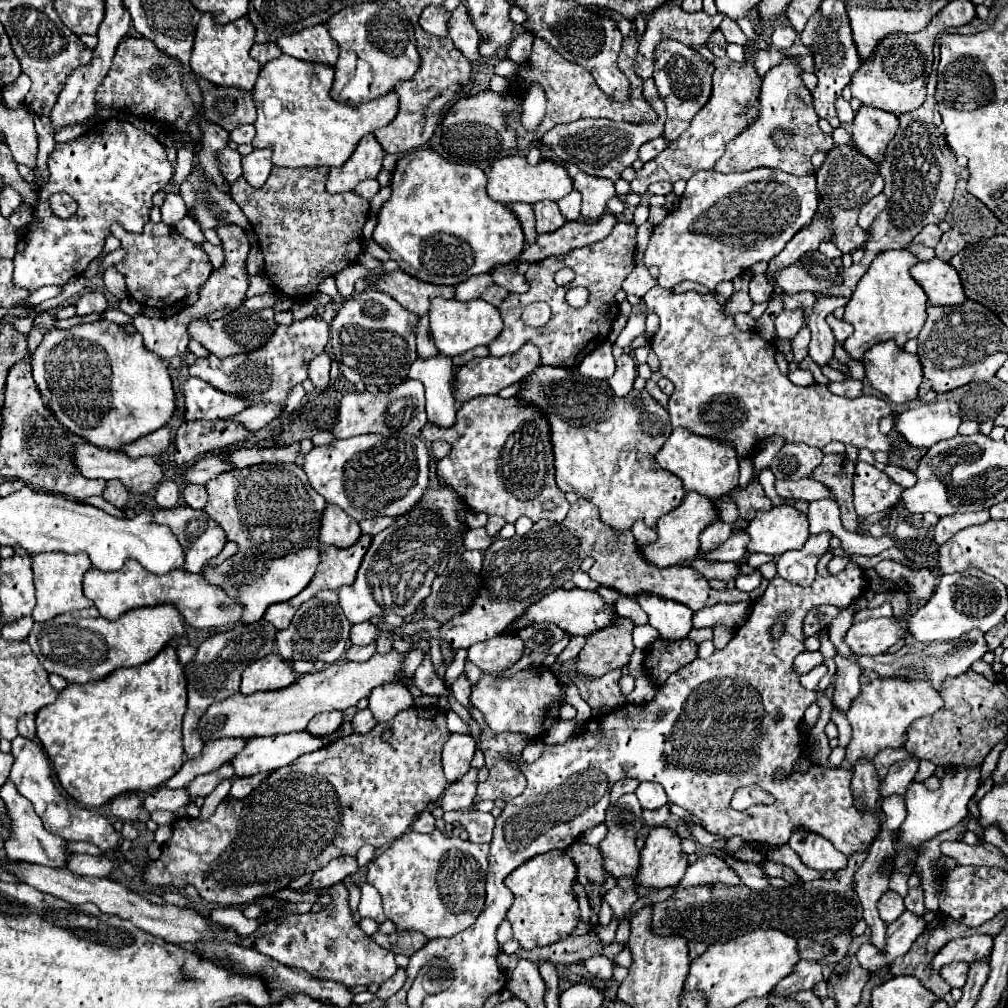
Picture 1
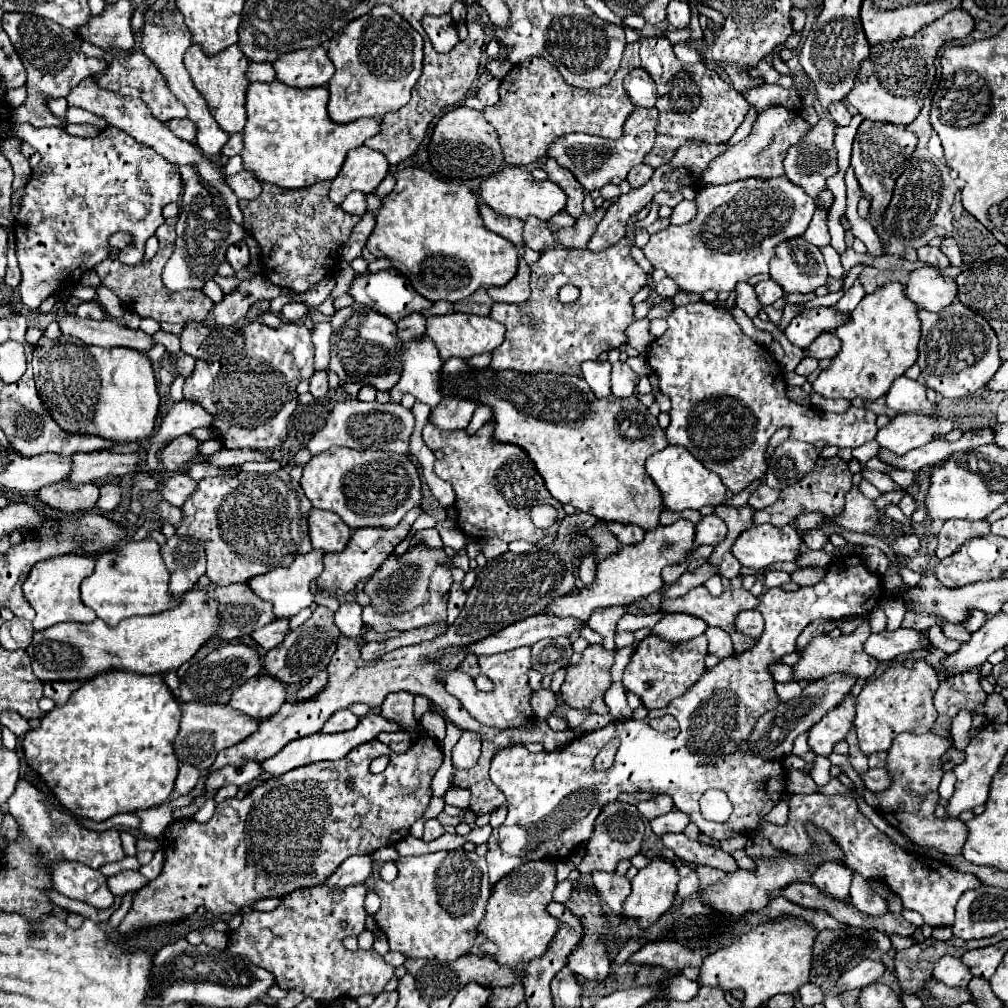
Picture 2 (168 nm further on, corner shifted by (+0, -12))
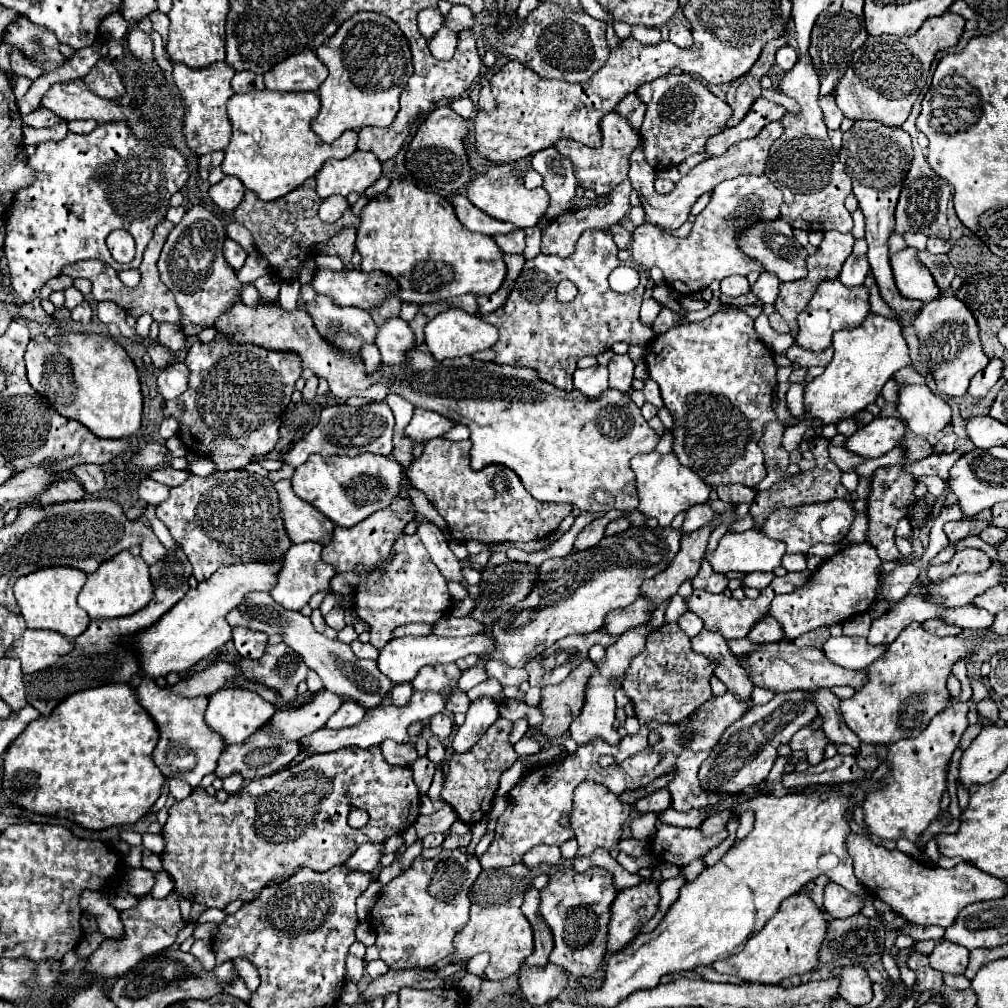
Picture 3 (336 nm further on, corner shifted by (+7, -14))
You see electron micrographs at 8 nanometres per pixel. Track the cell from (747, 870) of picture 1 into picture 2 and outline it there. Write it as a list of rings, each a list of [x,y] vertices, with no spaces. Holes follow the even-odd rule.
[[[663,834],[661,836],[663,846],[671,848],[677,858],[685,860],[687,864],[695,864],[695,866],[713,866],[719,868],[723,872],[735,872],[739,870],[739,866],[735,864],[733,856],[723,852],[721,848],[715,846],[703,846],[695,840],[689,840],[685,834]]]

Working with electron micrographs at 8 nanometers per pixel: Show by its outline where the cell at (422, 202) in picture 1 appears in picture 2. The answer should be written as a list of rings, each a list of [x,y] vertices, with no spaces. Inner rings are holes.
[[[407,168],[395,174],[397,184],[389,196],[381,200],[381,208],[375,214],[377,224],[367,240],[367,250],[375,258],[387,258],[393,268],[403,272],[411,286],[427,300],[457,302],[471,296],[481,286],[503,286],[515,272],[519,262],[519,250],[501,236],[489,232],[477,210],[477,198],[467,186],[443,182],[419,168]]]

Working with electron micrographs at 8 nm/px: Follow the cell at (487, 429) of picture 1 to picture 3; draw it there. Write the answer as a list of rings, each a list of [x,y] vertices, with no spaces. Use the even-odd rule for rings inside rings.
[[[432,438],[424,442],[424,454],[408,468],[408,478],[414,488],[424,492],[436,506],[440,516],[448,522],[454,540],[478,540],[482,544],[500,542],[530,542],[548,536],[572,510],[568,504],[538,502],[522,486],[518,474],[502,464],[490,464],[482,470],[470,466],[472,442],[450,442],[446,438]]]

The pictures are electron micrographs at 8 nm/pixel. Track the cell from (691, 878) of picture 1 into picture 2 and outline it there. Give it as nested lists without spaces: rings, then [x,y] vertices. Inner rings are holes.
[[[699,866],[697,874],[699,874],[699,880],[701,880],[701,886],[711,886],[713,882],[725,878],[725,872],[719,872],[719,870],[707,868],[707,866]]]

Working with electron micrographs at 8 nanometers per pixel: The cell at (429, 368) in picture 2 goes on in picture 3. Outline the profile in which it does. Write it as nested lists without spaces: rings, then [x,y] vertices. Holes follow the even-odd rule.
[[[392,318],[378,328],[376,346],[380,348],[384,366],[408,364],[408,352],[418,348],[412,328],[402,318]]]

